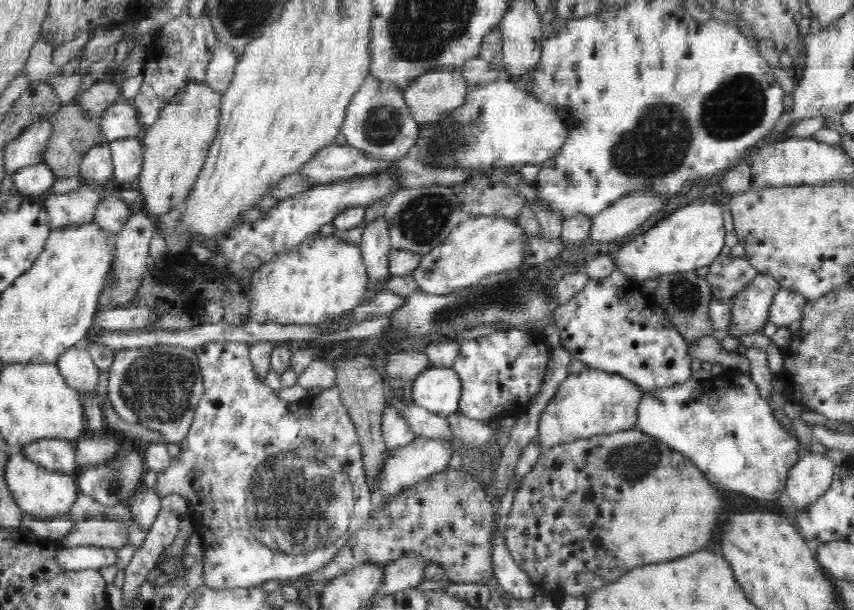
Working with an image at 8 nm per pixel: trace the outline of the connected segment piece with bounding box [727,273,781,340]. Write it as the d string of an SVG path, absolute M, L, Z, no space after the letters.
M758 273L745 284L730 304L732 324L727 328L727 336L737 340L740 336L760 332L770 321L768 310L780 288L780 283L766 273Z

